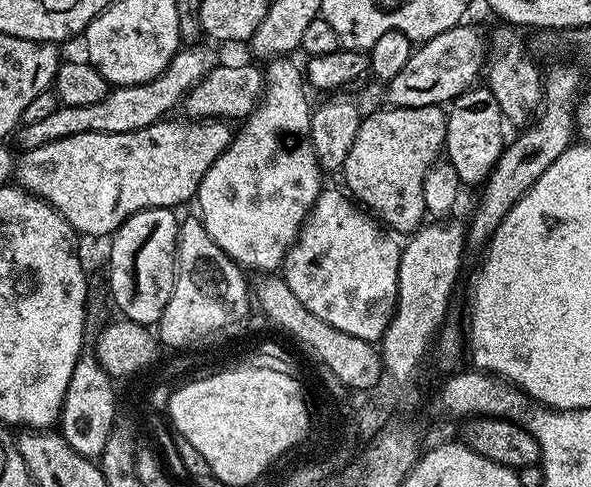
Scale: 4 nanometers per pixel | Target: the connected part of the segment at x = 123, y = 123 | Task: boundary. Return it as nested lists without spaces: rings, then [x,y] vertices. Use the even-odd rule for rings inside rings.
[[[190,45],[187,49],[179,49],[172,57],[172,61],[168,65],[168,69],[164,69],[164,73],[160,73],[160,77],[156,77],[147,83],[140,85],[128,85],[127,87],[114,87],[104,97],[104,101],[96,101],[96,105],[72,105],[71,107],[63,107],[58,105],[54,113],[49,114],[47,118],[40,121],[33,121],[31,124],[22,123],[17,128],[16,140],[18,139],[17,150],[25,153],[36,149],[40,145],[48,145],[52,141],[60,141],[64,137],[76,137],[76,133],[128,133],[129,131],[139,131],[148,125],[165,120],[171,114],[170,111],[174,106],[181,104],[185,100],[186,95],[203,79],[207,73],[216,66],[219,66],[220,58],[210,47],[194,47],[198,45]]]

